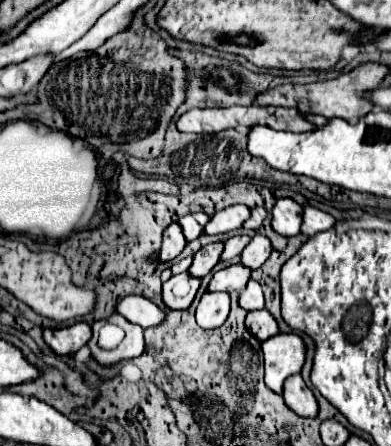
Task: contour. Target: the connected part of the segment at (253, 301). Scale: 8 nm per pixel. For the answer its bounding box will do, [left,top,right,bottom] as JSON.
[238,279,264,311]

